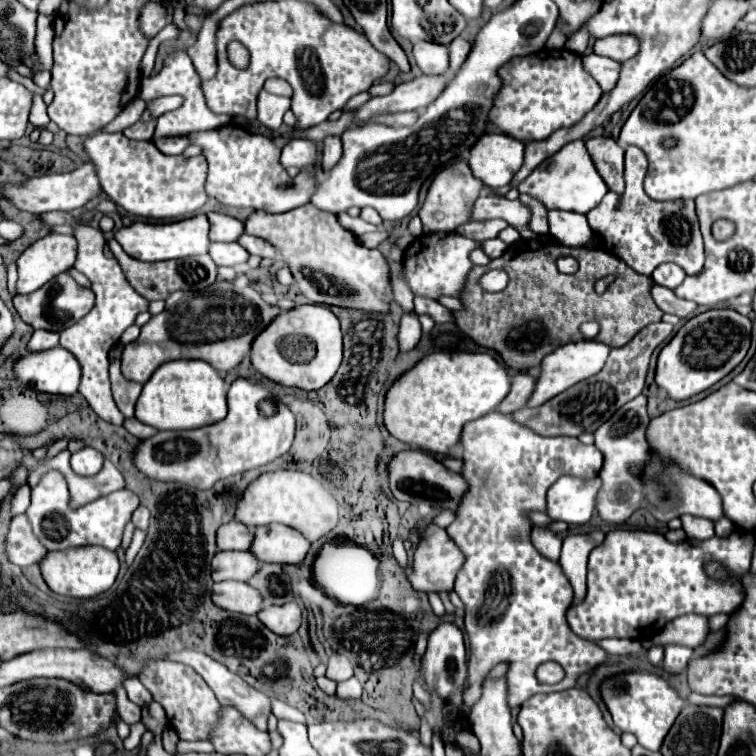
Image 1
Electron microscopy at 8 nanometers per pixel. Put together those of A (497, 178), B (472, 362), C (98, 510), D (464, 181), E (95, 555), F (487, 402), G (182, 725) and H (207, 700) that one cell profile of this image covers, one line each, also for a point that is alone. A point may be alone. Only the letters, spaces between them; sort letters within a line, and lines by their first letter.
A
B F
C
D
E
G H

